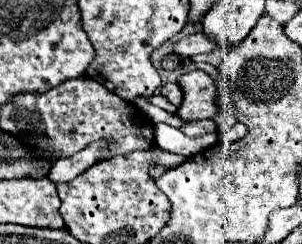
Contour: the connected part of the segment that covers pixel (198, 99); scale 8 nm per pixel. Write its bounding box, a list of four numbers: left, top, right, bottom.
[176,71,222,121]

